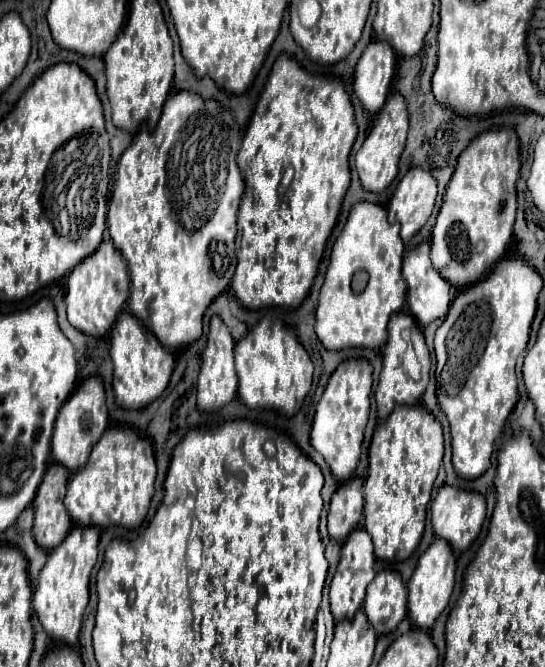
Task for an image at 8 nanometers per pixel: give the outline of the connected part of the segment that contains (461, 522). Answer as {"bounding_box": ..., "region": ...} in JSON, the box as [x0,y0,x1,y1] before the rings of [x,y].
{"bounding_box":[430,485,486,553],"region":[[[444,485],[440,487],[436,499],[432,501],[430,511],[432,511],[432,527],[436,537],[448,541],[454,553],[462,553],[474,543],[474,539],[482,529],[482,523],[486,519],[486,501],[480,493],[468,493],[468,491]]]}

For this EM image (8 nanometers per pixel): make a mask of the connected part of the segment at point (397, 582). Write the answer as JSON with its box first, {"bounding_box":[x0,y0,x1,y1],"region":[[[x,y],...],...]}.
{"bounding_box":[364,571,406,635],"region":[[[380,571],[368,587],[364,613],[376,635],[392,633],[406,617],[406,587],[398,571]]]}

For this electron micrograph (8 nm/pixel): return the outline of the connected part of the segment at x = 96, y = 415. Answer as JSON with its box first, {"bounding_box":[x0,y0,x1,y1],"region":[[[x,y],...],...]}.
{"bounding_box":[52,379,108,471],"region":[[[86,379],[74,391],[74,395],[62,405],[58,413],[58,423],[54,423],[52,435],[52,461],[64,465],[70,471],[78,471],[88,463],[88,455],[102,437],[108,427],[108,409],[106,409],[106,395],[104,385],[100,379]]]}

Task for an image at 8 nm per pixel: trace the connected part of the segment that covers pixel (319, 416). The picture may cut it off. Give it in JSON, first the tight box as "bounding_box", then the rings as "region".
{"bounding_box":[310,359,372,483],"region":[[[348,359],[338,365],[332,373],[326,391],[316,407],[310,443],[324,457],[332,475],[342,483],[348,481],[360,461],[364,427],[370,413],[370,391],[372,391],[372,365],[366,359]]]}

